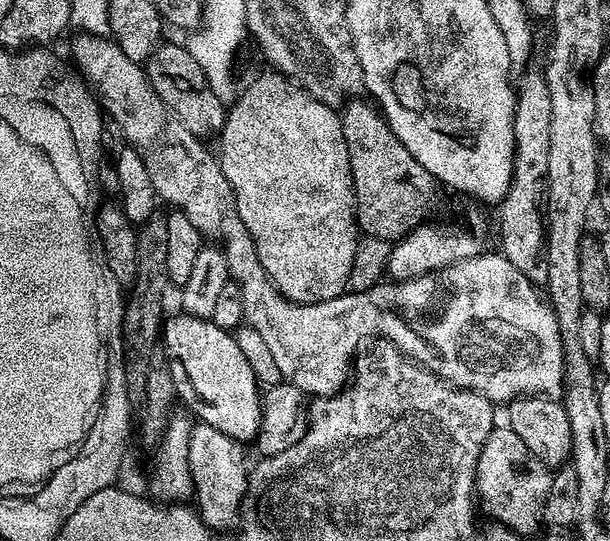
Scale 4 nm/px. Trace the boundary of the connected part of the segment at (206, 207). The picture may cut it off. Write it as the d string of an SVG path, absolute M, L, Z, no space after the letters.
M83 32L75 35L77 38L72 42L72 58L80 65L79 73L98 91L99 105L102 107L103 113L124 133L124 138L131 149L138 152L138 156L142 156L142 164L146 164L146 172L150 172L150 180L156 189L157 199L161 203L169 202L172 208L175 208L179 213L184 214L190 220L190 224L194 224L194 228L198 228L198 232L202 236L210 237L212 240L219 240L222 243L222 249L226 256L226 264L231 281L240 289L240 298L242 299L242 308L244 309L244 322L252 326L259 334L262 335L262 344L266 344L266 348L270 348L270 356L274 356L274 364L278 368L281 379L287 380L292 385L298 387L306 396L315 396L316 398L330 398L334 394L339 394L349 385L350 371L354 366L354 359L361 349L363 340L367 334L381 334L381 339L387 340L391 345L395 346L402 354L408 355L412 361L417 362L419 366L425 366L426 369L435 374L445 384L452 388L461 390L470 390L474 394L486 396L494 404L507 404L513 402L516 398L527 398L529 396L547 396L554 399L561 397L564 388L564 345L562 344L562 336L558 332L558 320L552 311L552 303L547 301L543 293L538 291L537 283L526 280L526 276L522 276L522 272L518 272L518 268L514 268L514 264L510 264L510 260L506 260L504 255L499 252L487 254L481 252L474 258L467 258L461 262L454 263L453 266L447 266L441 270L434 270L431 274L423 274L417 278L405 278L403 280L384 280L372 287L371 290L362 290L359 292L345 292L336 298L331 298L325 302L292 302L285 298L279 290L272 284L268 273L262 268L262 264L258 260L258 252L254 240L250 236L248 229L242 224L242 220L236 211L236 199L232 197L232 189L226 180L226 176L222 172L219 161L210 151L204 147L205 143L196 135L184 127L183 121L177 118L172 113L169 106L160 99L160 94L152 87L152 79L146 73L145 67L141 63L130 60L130 56L126 56L126 52L122 52L116 46L115 42L104 36L93 36Z

